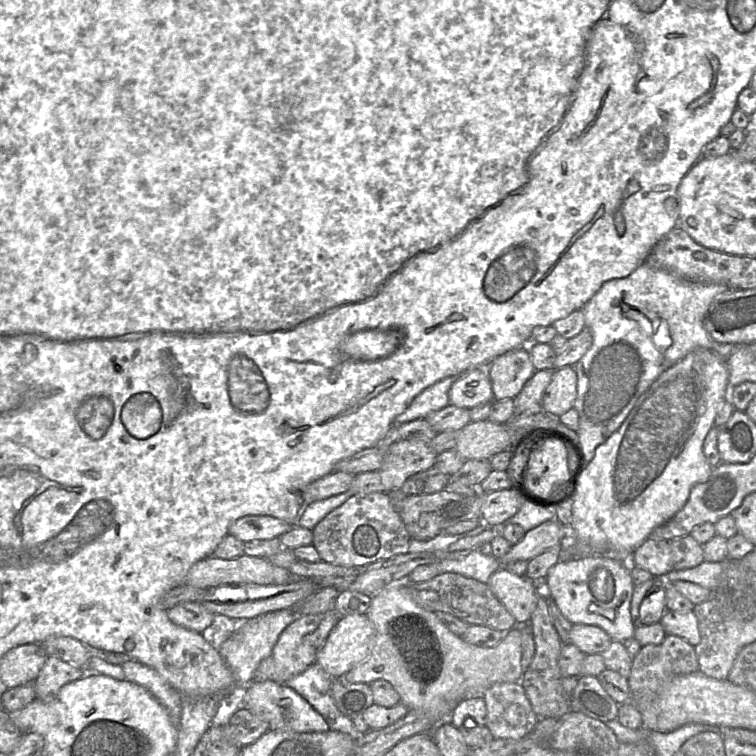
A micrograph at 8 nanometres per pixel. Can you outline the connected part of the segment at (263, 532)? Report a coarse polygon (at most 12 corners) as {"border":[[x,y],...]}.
{"border":[[268,515],[244,516],[228,534],[242,542],[270,540],[294,525]]}

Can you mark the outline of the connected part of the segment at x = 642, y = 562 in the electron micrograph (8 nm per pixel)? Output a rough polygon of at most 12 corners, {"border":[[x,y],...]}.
{"border":[[648,538],[632,566],[665,579],[673,570],[670,541]]}

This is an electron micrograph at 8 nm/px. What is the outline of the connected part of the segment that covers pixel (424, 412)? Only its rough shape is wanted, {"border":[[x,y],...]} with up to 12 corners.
{"border":[[463,375],[442,379],[416,396],[395,425],[425,419],[449,405],[449,390]]}

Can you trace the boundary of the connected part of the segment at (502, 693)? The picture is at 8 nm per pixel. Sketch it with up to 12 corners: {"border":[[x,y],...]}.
{"border":[[520,682],[484,694],[494,739],[518,740],[538,722]]}

